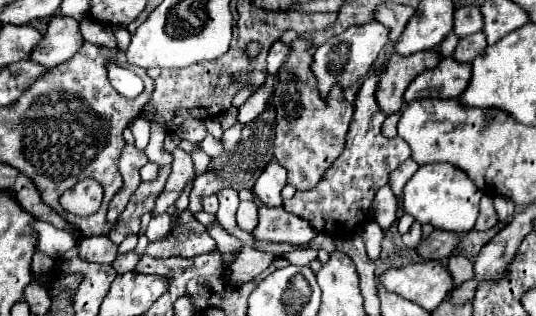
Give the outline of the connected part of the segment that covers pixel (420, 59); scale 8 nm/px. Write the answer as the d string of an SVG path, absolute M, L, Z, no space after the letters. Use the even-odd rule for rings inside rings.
M435 50L417 52L411 56L393 54L381 74L379 86L377 86L377 102L385 114L399 112L403 108L403 92L407 90L409 82L421 74L423 70L429 70L441 62L441 54Z

